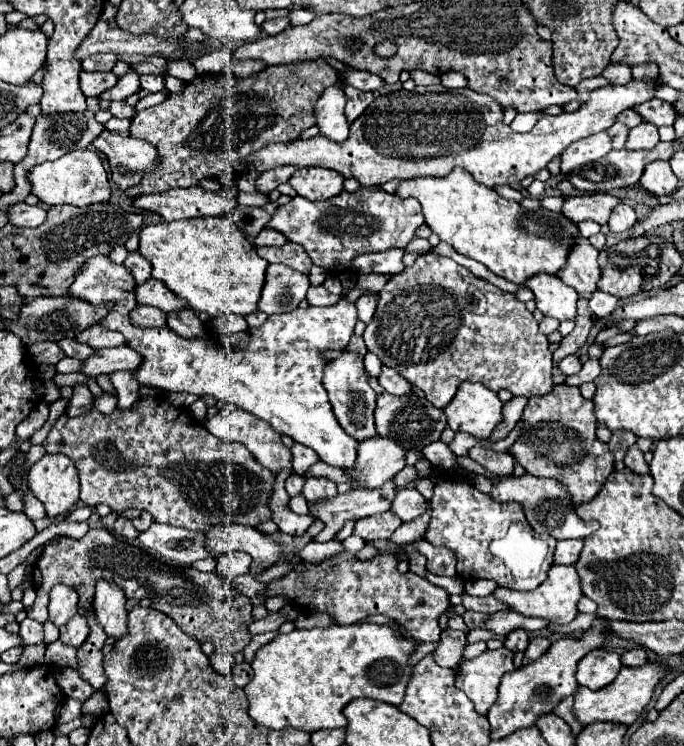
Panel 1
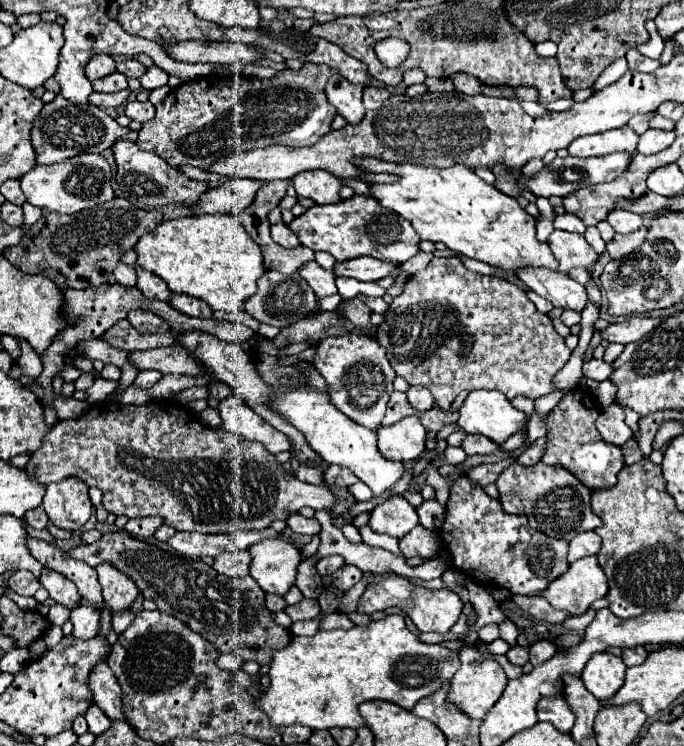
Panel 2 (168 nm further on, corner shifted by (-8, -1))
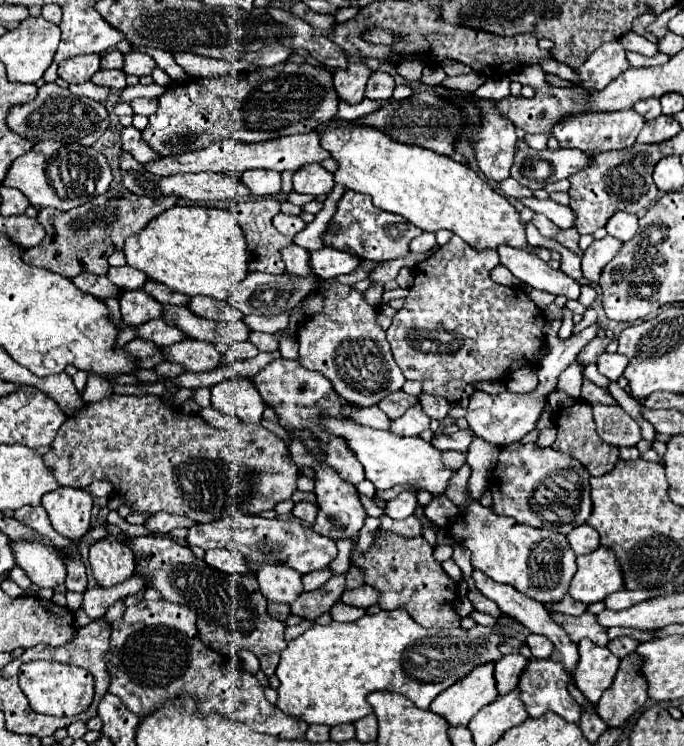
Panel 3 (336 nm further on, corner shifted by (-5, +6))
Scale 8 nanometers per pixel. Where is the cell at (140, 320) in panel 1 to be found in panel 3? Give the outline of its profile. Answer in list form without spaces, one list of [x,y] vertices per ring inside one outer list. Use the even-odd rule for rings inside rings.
[[[126,290],[126,296],[120,298],[122,318],[128,326],[138,326],[148,320],[160,318],[162,304],[158,304],[152,296],[146,296],[142,290]]]

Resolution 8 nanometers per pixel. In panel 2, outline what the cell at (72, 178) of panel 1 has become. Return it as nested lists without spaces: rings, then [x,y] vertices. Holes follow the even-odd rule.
[[[85,153],[53,165],[35,165],[19,179],[19,183],[31,205],[57,213],[77,213],[81,209],[91,209],[115,197],[111,189],[111,169],[103,155]]]

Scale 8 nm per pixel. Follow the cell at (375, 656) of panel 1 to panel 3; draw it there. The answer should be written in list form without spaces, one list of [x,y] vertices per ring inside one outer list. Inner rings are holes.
[[[402,608],[390,612],[380,610],[378,614],[366,614],[360,620],[346,624],[344,622],[330,622],[328,626],[314,624],[302,636],[290,640],[288,646],[280,652],[280,664],[276,668],[276,676],[280,680],[280,686],[276,688],[278,692],[276,706],[290,718],[326,726],[356,722],[372,714],[372,706],[366,702],[366,696],[378,690],[402,694],[408,700],[412,700],[418,708],[428,708],[430,702],[444,688],[466,676],[470,668],[484,662],[496,662],[502,658],[502,654],[498,652],[498,636],[500,636],[498,626],[494,628],[476,626],[474,630],[422,628]]]

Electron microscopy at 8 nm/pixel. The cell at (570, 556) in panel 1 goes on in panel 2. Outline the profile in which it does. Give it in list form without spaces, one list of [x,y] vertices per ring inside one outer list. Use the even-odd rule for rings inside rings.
[[[587,531],[587,533],[581,533],[577,537],[573,537],[573,541],[569,543],[569,563],[577,561],[577,559],[583,559],[583,557],[589,557],[589,555],[597,555],[601,549],[601,537],[595,535],[595,531]]]

